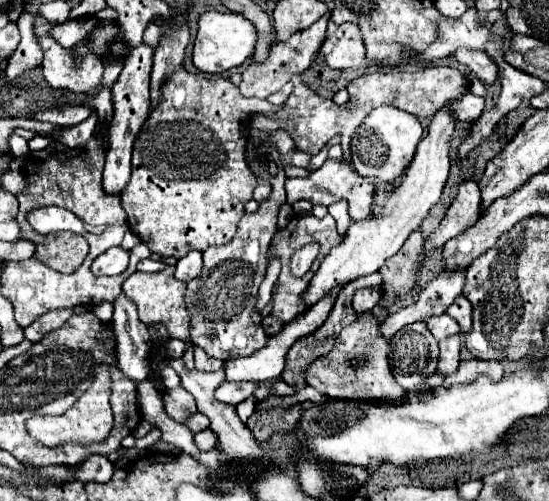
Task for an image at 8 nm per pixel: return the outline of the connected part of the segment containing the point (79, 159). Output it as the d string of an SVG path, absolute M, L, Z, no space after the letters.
M95 133L87 141L87 145L77 149L51 143L43 151L31 151L25 157L25 165L23 165L23 177L27 181L27 187L17 195L19 213L29 213L35 207L43 207L43 205L61 205L63 209L75 213L83 223L87 223L87 218L91 218L93 225L108 226L125 223L127 215L119 199L105 195L101 189L105 153L107 153L107 139L103 133Z

